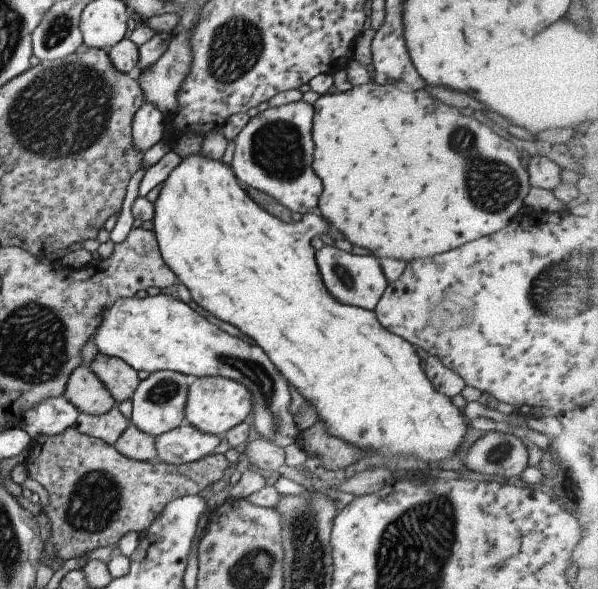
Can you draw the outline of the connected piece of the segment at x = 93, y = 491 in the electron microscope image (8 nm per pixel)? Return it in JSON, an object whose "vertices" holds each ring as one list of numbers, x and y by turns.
{"vertices":[[75,426,68,427,68,429,64,429,62,433,58,433,56,435,46,435,45,441,40,441,40,445,38,446,38,451,35,453,33,450,28,452,26,456,26,463,24,466,27,471,27,479,33,480,37,482,48,495,48,504,44,507,41,507,42,513,48,519,48,523,50,525,51,538,50,535,46,541,46,546,54,547,54,551,58,553,46,553,48,557,56,556,57,559,62,561,67,561,71,557,82,557,86,562,88,561,87,553,90,553,92,550,99,547,107,547,108,545,114,545,117,543,118,539,124,535,124,533,128,533,128,531,136,532,137,534,141,531,144,531,148,525,150,525,150,521,152,517,156,517,162,509,164,509,164,505,176,499,180,496,188,496,192,494,198,494,200,491,210,487,212,483,216,483,219,481,224,473,224,470,230,468,230,462,223,455,223,448,210,453,210,455,204,456,202,459,198,461,190,462,189,464,180,464,180,465,166,465,166,463,148,463,148,461,136,461,126,456,123,456,121,453,116,451,116,448,113,445,108,445,108,443,96,439,96,437,92,437,83,433,80,433]]}

